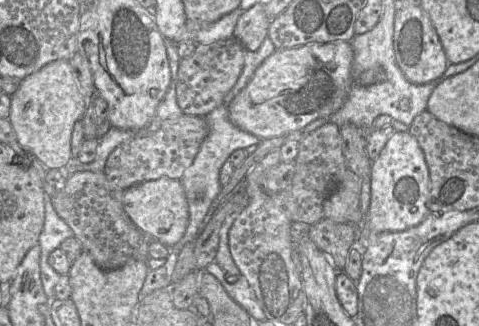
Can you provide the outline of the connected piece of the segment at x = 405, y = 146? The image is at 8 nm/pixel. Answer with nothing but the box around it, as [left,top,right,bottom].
[360,131,429,232]

